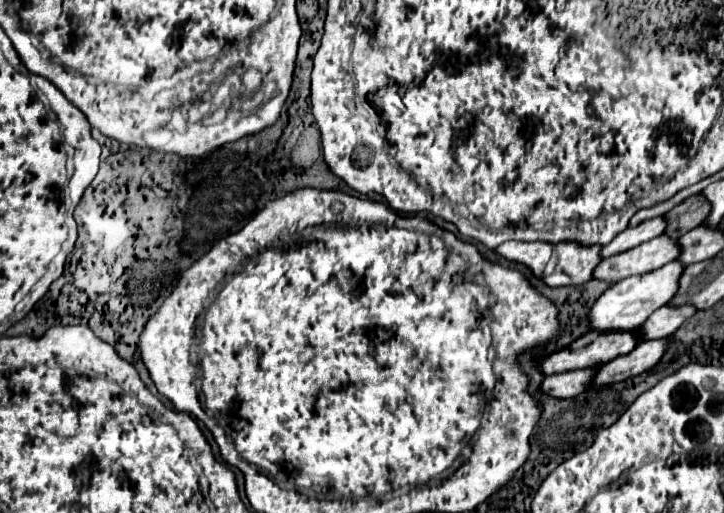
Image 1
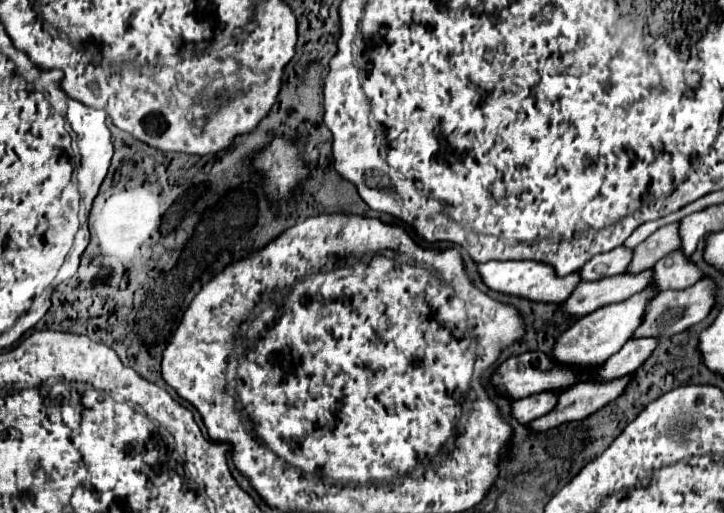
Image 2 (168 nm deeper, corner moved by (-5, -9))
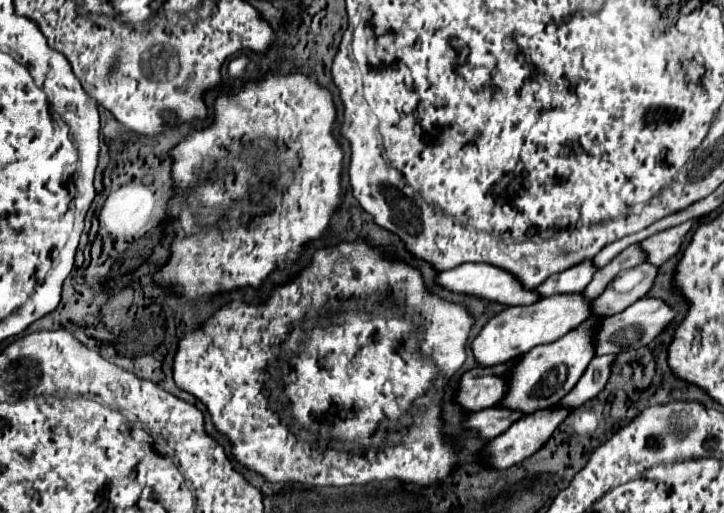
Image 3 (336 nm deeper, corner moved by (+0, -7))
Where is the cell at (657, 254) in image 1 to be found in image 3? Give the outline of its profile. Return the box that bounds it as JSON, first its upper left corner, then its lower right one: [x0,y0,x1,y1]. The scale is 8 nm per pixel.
[471,293,591,367]

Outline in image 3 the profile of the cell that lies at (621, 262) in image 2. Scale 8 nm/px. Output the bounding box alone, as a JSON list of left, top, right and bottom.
[537,259,597,297]

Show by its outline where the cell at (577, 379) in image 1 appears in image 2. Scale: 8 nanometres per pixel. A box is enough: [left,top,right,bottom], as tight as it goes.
[510,391,558,425]

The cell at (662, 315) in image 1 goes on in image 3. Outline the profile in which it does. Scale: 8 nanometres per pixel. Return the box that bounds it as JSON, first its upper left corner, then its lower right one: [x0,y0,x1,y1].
[559,355,617,409]

